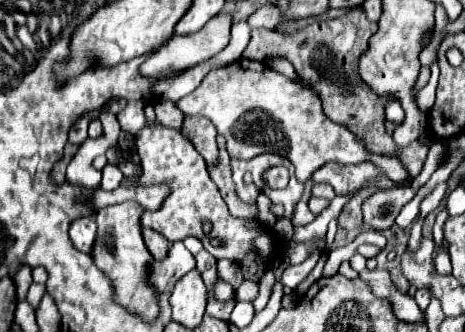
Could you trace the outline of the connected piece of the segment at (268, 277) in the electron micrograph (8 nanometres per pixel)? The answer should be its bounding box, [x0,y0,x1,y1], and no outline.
[253,269,277,311]

